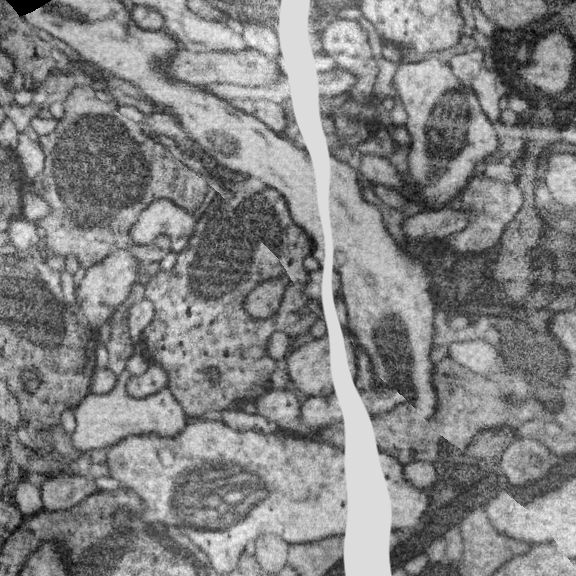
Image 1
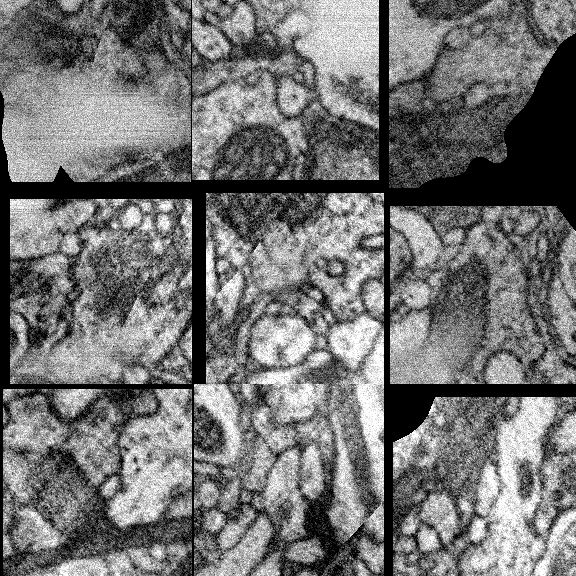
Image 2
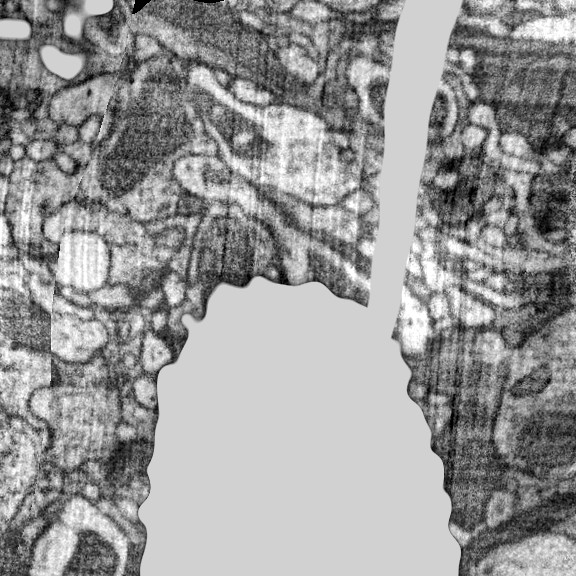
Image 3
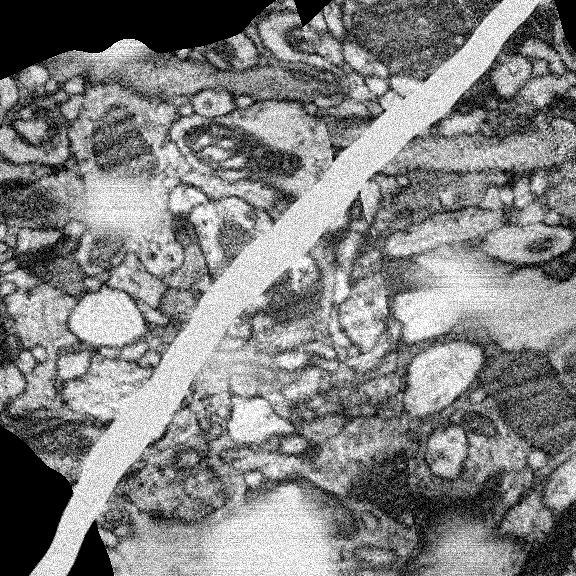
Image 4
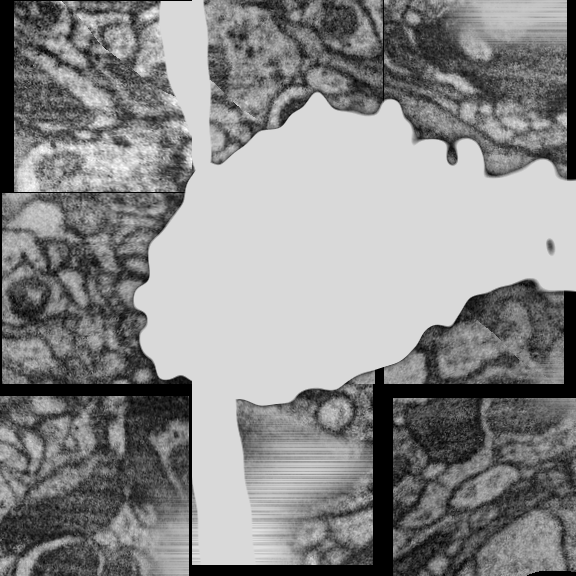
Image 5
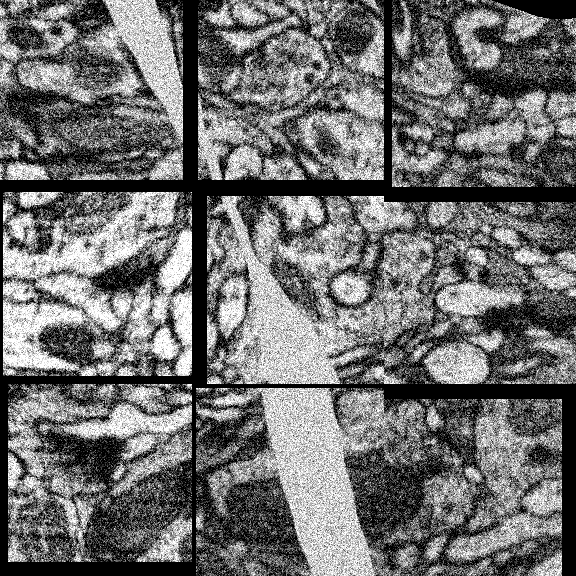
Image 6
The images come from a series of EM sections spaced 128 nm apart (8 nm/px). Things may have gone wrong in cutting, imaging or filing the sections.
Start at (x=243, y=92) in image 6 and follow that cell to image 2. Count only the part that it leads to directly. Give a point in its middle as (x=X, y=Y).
(x=40, y=290)

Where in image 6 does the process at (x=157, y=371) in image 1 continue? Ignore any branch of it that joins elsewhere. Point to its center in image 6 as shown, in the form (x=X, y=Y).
(x=350, y=289)

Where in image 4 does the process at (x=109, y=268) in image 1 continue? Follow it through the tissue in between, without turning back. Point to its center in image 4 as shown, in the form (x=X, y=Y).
(x=119, y=385)

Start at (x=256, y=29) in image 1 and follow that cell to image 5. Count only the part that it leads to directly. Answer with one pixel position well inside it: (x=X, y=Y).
(x=329, y=82)

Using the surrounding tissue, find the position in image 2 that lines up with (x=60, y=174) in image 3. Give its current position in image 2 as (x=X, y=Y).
(x=130, y=255)

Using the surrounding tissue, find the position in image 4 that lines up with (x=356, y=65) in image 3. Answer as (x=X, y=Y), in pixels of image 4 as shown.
(x=288, y=36)

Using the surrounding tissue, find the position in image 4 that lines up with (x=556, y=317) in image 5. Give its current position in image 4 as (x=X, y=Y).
(x=575, y=264)

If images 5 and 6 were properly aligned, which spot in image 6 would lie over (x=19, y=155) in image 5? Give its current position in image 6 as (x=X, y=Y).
(x=76, y=197)

